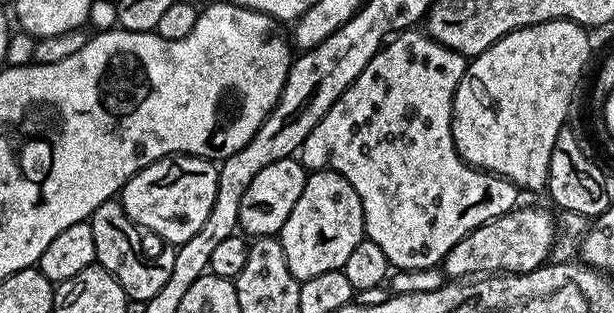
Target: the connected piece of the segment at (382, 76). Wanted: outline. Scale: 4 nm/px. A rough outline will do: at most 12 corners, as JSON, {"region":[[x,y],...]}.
{"region":[[395,34],[298,150],[393,270],[517,208],[452,138],[466,59]]}

